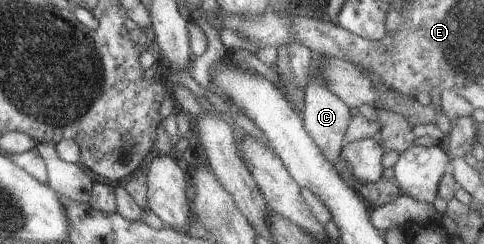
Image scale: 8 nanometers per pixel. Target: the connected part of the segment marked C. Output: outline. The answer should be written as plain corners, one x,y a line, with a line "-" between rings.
315,77
303,88
303,109
301,118
306,132
317,144
318,150
325,159
334,167
339,162
339,154
344,145
343,136
347,129
348,121
351,119
350,110
333,92
321,82
321,77

